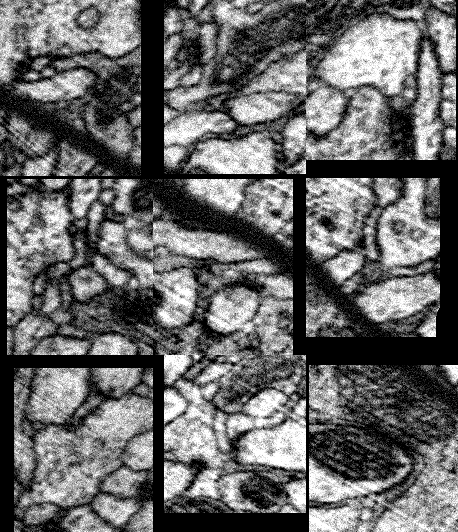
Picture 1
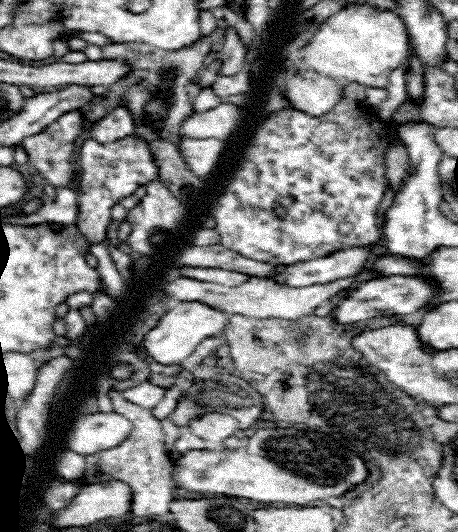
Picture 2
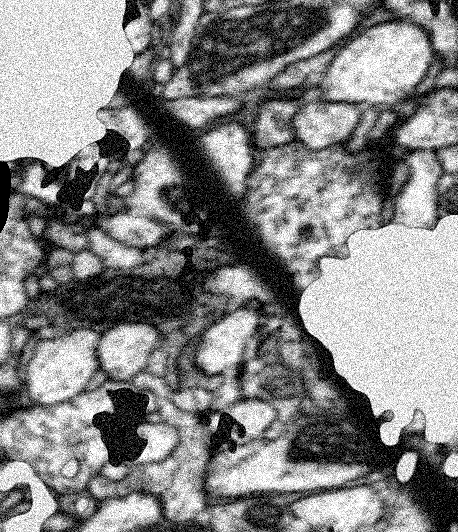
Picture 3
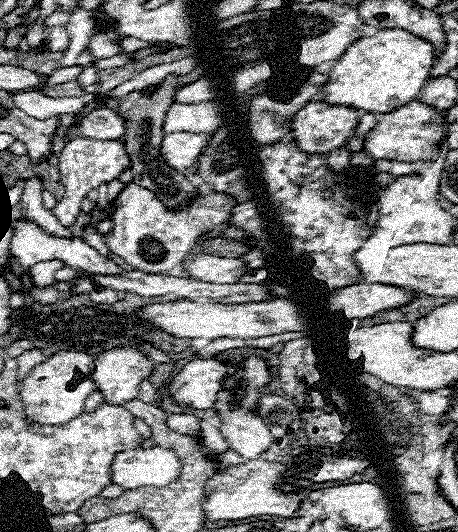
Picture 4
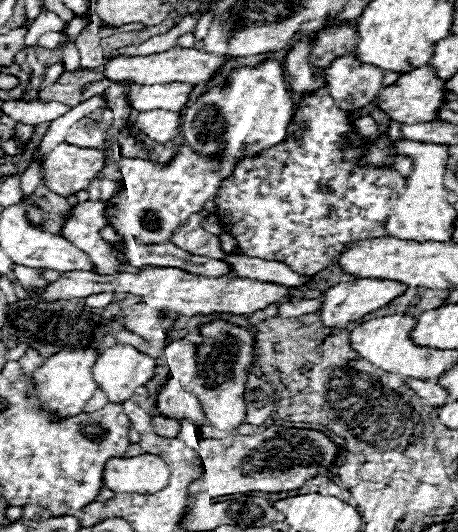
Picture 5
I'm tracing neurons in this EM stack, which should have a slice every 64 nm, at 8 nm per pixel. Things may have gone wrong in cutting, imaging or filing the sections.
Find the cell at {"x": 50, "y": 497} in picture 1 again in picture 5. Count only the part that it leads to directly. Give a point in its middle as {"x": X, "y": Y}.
{"x": 60, "y": 466}

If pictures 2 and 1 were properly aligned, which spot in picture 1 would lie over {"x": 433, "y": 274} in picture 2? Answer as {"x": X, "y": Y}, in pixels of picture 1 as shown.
{"x": 424, "y": 278}

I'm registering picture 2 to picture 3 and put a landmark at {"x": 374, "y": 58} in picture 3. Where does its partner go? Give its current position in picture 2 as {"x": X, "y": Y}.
{"x": 356, "y": 33}

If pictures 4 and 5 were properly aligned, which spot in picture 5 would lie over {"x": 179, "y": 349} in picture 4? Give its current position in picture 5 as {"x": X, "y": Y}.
{"x": 169, "y": 320}

